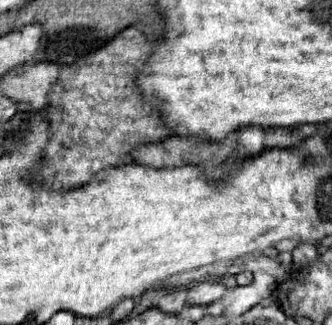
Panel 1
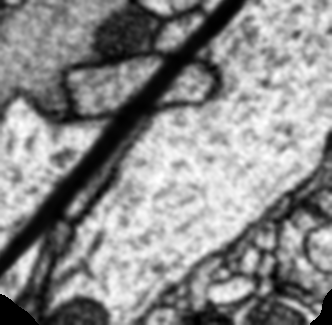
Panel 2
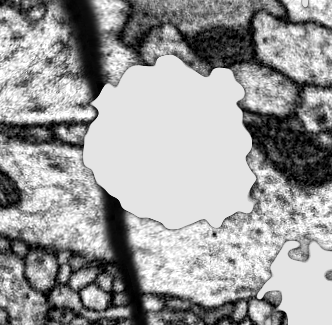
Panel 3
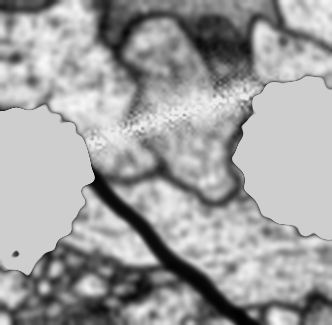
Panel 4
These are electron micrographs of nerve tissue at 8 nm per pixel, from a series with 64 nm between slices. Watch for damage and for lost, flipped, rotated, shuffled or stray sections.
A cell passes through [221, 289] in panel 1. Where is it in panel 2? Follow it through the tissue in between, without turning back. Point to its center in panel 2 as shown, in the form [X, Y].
[248, 263]

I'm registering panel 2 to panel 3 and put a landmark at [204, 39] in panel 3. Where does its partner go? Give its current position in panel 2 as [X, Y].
[101, 51]

